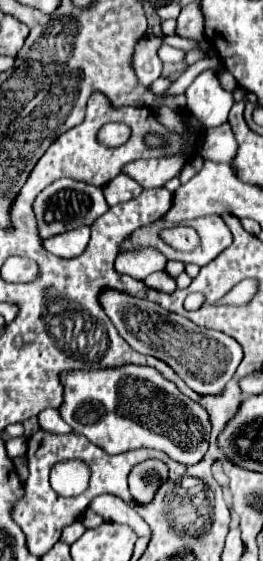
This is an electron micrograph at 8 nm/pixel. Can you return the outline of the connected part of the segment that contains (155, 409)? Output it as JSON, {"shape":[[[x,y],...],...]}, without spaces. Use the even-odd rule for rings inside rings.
{"shape":[[[125,365],[117,369],[105,369],[105,371],[73,371],[61,379],[65,383],[65,399],[59,407],[61,417],[77,435],[85,435],[91,443],[101,447],[103,451],[117,455],[131,449],[159,449],[167,453],[171,459],[183,463],[183,465],[195,465],[203,459],[207,447],[209,447],[209,432],[211,424],[206,410],[197,402],[185,396],[177,387],[167,381],[159,371],[153,371],[153,367],[141,367],[141,365]],[[183,403],[190,407],[191,413],[197,419],[183,419]]]}

